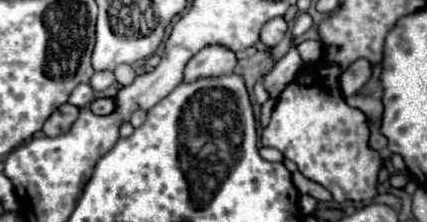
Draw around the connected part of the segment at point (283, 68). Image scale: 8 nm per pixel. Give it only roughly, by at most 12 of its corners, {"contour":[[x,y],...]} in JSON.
{"contour":[[296,45],[262,79],[276,99],[296,79],[302,59]]}

